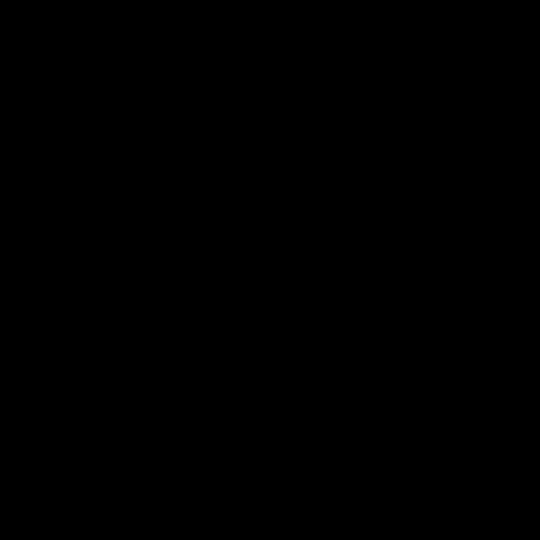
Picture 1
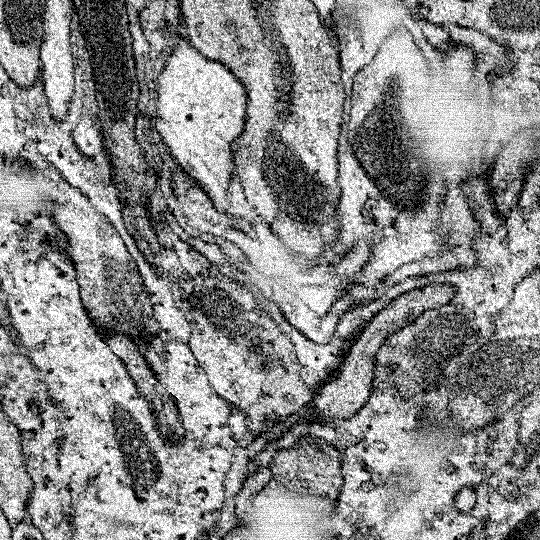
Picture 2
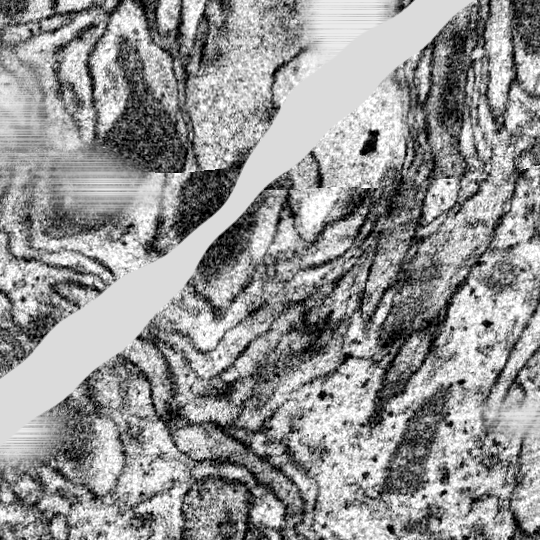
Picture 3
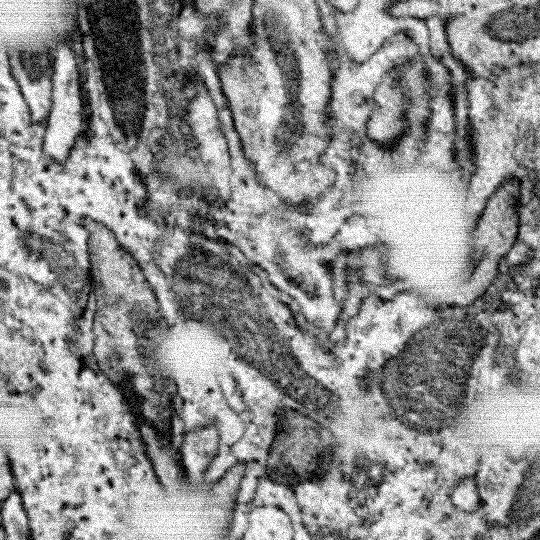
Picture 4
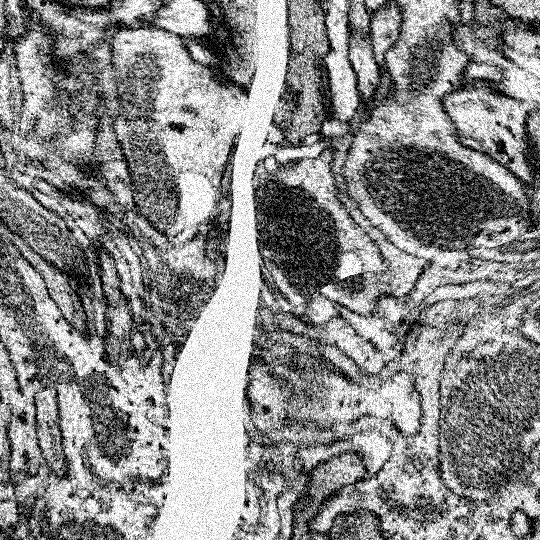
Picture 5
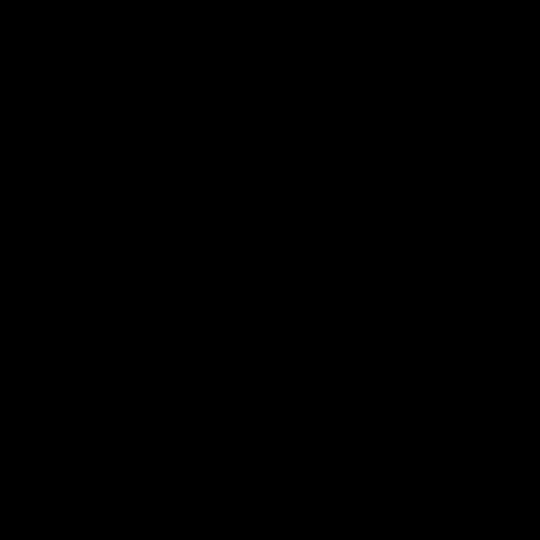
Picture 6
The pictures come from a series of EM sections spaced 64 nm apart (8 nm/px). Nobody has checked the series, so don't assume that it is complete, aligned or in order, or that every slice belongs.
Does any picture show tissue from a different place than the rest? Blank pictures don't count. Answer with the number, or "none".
none

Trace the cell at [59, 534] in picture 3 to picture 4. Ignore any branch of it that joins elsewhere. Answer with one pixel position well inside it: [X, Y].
[465, 496]

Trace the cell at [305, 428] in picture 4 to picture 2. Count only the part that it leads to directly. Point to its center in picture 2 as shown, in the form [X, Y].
[311, 475]

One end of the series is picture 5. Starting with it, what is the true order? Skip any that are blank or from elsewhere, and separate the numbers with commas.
5, 3, 2, 4

